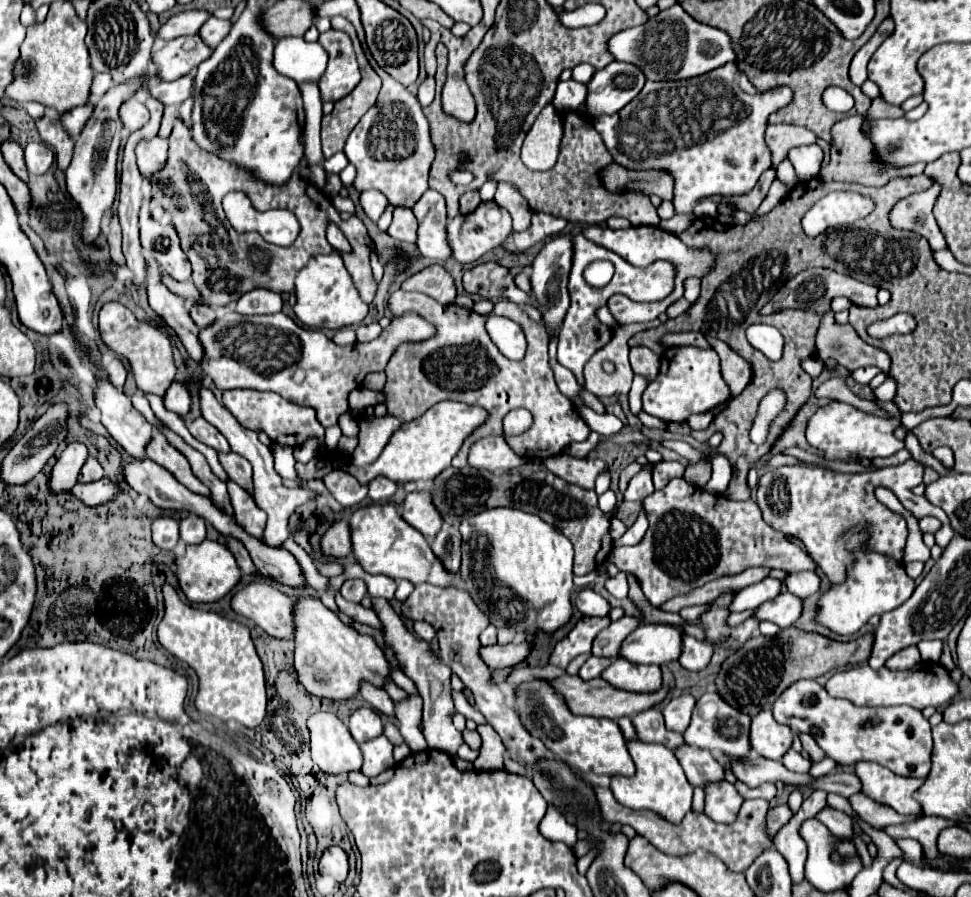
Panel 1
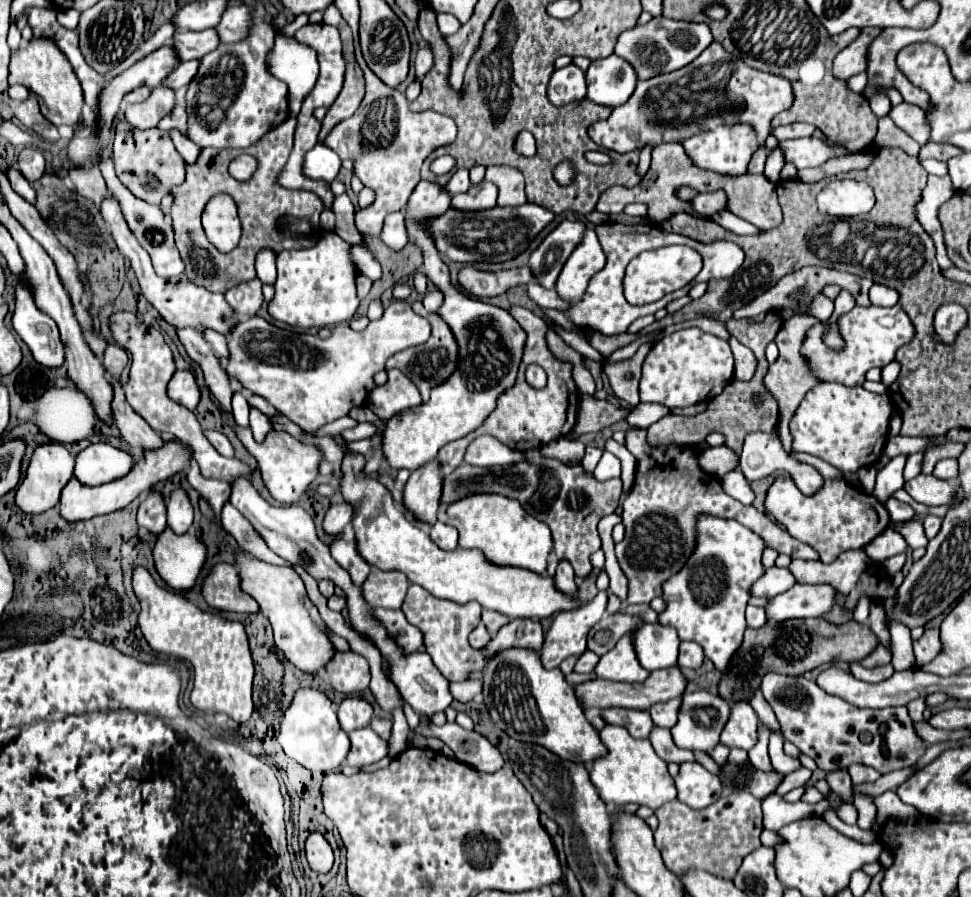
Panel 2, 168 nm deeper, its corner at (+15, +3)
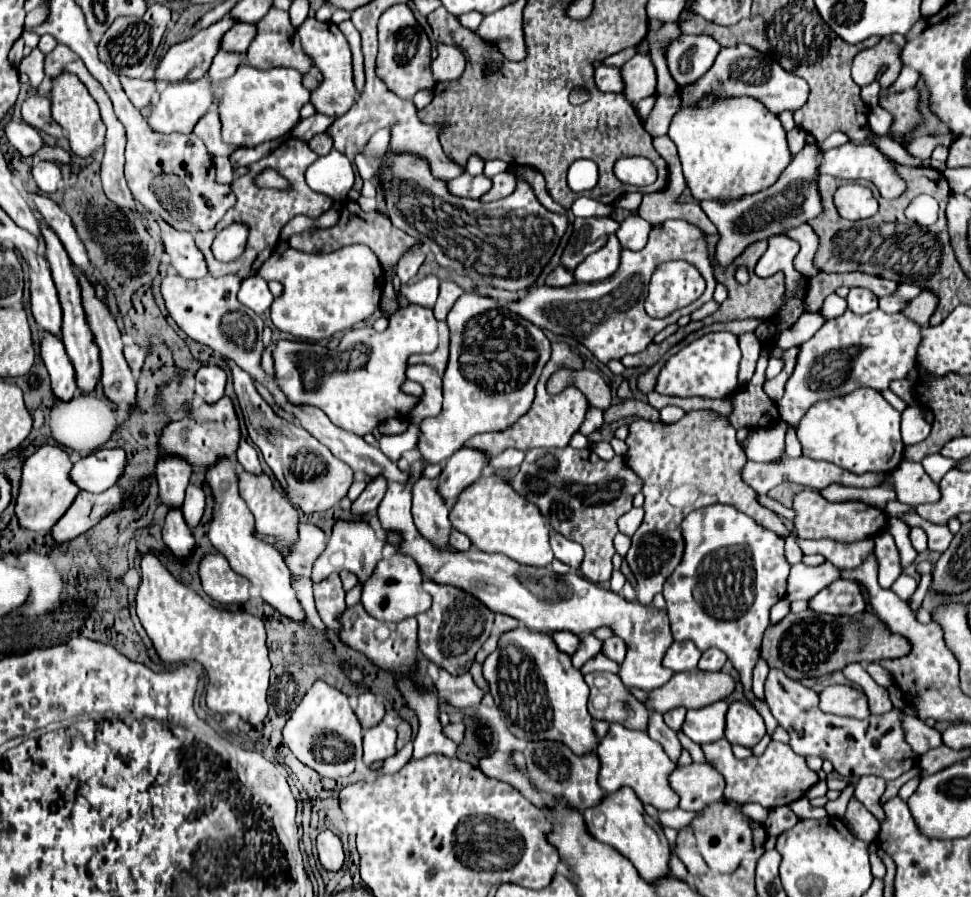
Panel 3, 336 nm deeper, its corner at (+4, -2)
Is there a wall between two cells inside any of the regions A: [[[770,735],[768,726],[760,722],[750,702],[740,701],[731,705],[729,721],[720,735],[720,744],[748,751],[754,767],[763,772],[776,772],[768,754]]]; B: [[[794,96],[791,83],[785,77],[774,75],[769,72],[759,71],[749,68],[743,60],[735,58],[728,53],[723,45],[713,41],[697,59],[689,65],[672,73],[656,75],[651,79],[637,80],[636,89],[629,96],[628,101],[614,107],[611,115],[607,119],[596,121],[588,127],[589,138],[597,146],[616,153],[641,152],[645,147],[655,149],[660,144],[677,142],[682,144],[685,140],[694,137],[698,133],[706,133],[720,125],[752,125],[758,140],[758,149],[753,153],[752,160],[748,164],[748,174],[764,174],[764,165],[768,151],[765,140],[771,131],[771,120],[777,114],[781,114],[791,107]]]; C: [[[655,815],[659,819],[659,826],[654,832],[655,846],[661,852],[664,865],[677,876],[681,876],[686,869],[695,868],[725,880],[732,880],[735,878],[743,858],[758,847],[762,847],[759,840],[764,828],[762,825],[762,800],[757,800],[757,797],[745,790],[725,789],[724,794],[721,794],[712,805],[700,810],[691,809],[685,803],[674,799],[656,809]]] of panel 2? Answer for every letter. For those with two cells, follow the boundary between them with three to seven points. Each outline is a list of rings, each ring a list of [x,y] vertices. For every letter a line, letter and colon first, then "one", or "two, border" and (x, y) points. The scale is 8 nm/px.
A: two, border (759, 721), (757, 740), (748, 752)
B: one
C: one

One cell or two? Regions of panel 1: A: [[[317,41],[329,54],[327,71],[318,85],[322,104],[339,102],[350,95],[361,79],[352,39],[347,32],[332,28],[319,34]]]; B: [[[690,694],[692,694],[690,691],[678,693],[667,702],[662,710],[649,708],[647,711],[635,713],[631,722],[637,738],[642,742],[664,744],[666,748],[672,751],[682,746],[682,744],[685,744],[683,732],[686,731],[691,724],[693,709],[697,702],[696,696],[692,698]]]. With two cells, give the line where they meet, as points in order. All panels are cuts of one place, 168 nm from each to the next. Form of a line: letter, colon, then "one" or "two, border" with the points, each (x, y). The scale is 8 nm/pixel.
A: one
B: two, border (661, 710), (664, 724), (669, 729), (682, 734)

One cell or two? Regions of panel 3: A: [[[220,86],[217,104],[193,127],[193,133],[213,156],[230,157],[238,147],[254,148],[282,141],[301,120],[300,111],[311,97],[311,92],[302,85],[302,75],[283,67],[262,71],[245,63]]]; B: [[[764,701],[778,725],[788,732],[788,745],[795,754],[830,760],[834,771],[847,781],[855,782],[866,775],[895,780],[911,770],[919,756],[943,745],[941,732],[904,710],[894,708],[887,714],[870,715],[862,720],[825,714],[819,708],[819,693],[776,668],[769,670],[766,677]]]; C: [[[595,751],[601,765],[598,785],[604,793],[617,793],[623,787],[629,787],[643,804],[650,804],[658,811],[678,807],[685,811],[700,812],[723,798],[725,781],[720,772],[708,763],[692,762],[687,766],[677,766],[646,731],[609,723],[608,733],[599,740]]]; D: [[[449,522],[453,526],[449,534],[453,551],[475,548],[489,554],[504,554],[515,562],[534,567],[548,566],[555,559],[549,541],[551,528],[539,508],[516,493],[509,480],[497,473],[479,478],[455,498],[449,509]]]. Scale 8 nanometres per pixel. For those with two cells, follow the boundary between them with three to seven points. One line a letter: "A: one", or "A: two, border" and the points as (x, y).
A: two, border (217, 103), (221, 138), (225, 142), (238, 146)
B: two, border (899, 710), (903, 737), (910, 749), (918, 757)
C: two, border (676, 764), (668, 775), (667, 781), (678, 797), (678, 806)
D: two, border (453, 529), (461, 531), (474, 547)

